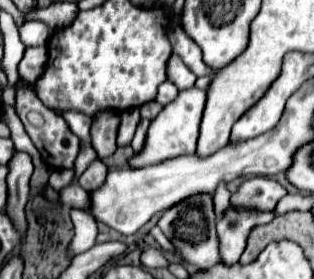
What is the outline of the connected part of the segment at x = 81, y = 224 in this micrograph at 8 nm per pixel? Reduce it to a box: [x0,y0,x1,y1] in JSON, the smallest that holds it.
[68,209,96,257]

